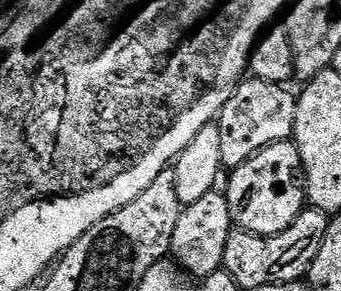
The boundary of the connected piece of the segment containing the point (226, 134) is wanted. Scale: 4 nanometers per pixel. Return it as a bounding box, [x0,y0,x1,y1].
[215,78,297,170]

